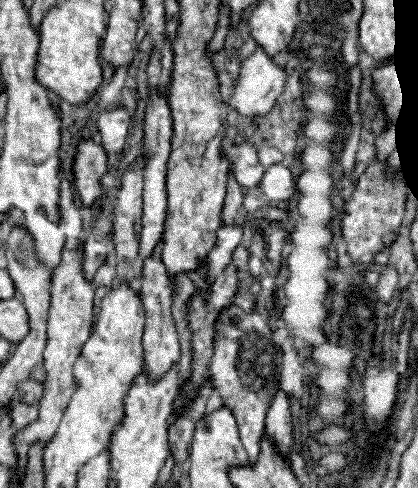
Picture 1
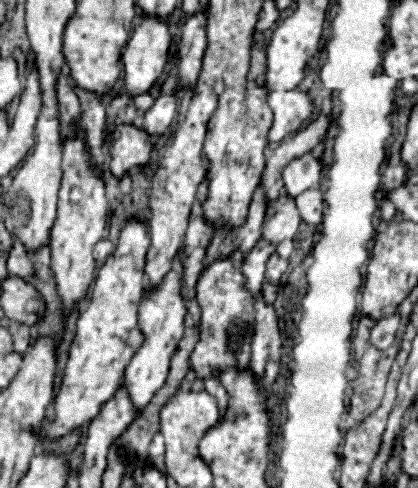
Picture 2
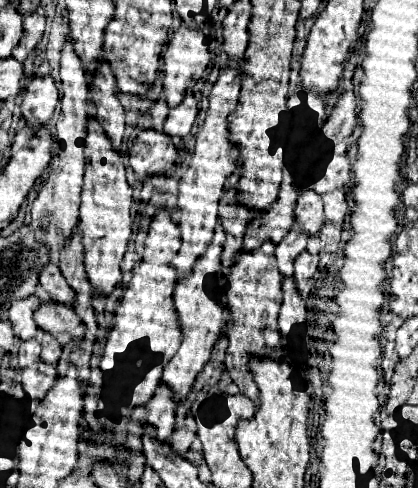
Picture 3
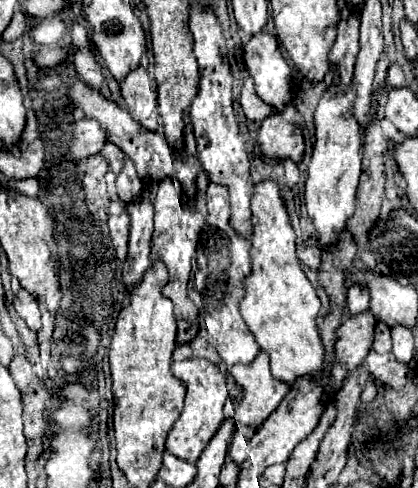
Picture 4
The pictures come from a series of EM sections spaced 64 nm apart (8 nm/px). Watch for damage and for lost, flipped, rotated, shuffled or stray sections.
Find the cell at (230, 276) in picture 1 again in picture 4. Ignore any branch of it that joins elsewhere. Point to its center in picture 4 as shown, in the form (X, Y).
(128, 185)

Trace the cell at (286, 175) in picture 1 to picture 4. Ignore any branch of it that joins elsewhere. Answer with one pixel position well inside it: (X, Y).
(96, 166)

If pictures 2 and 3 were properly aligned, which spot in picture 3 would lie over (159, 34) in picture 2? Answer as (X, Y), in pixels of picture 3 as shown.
(197, 34)

